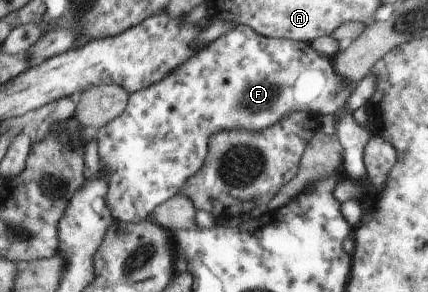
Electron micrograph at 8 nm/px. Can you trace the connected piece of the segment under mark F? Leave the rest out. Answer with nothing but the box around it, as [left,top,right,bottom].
[96,24,355,224]

